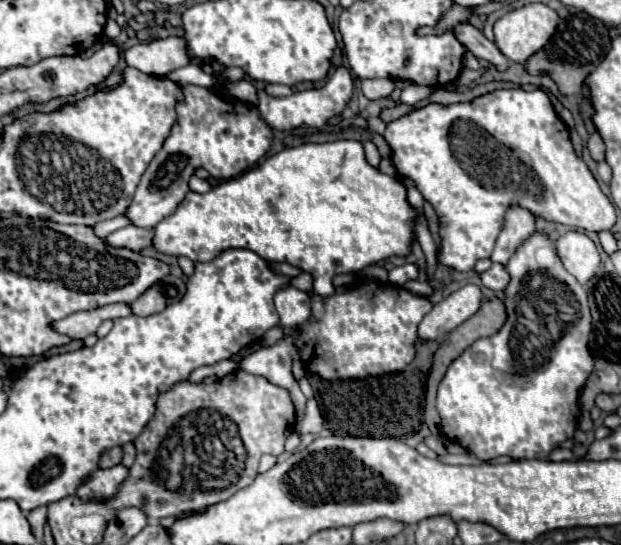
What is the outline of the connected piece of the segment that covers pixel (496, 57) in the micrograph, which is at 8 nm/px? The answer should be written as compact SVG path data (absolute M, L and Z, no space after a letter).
M469 21L457 23L453 27L453 35L477 57L477 59L485 59L491 65L495 65L499 71L507 69L507 57L495 47L495 43L491 43L481 29L477 29L475 25L471 25Z

